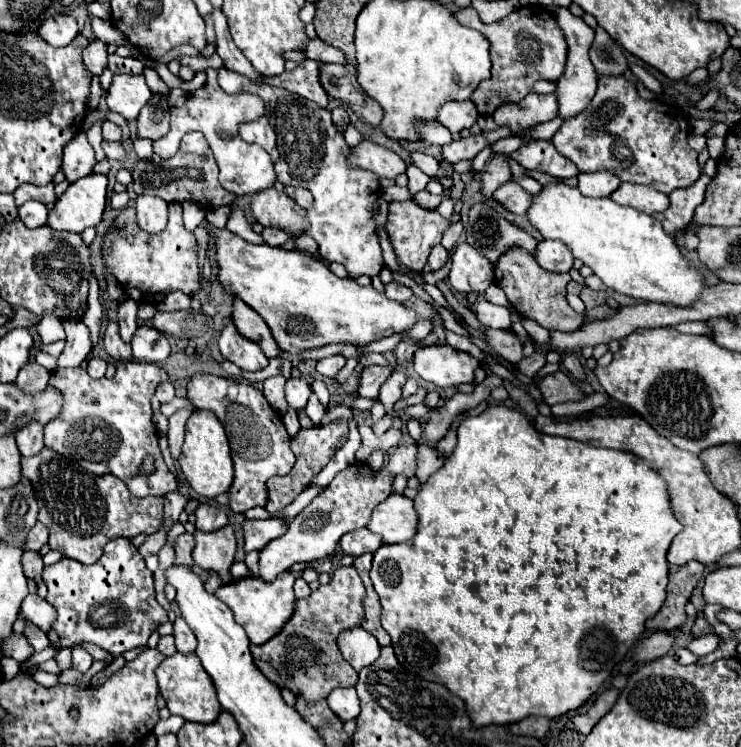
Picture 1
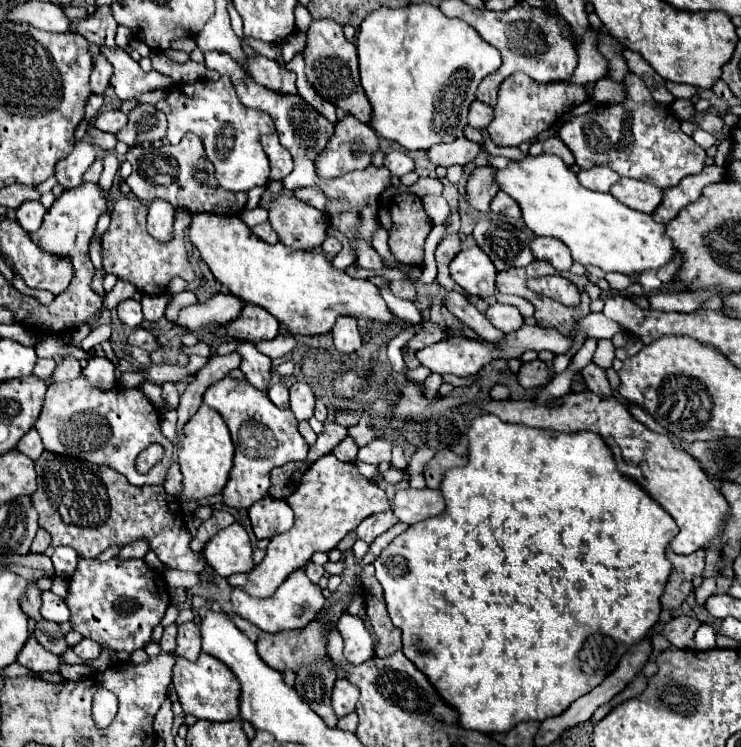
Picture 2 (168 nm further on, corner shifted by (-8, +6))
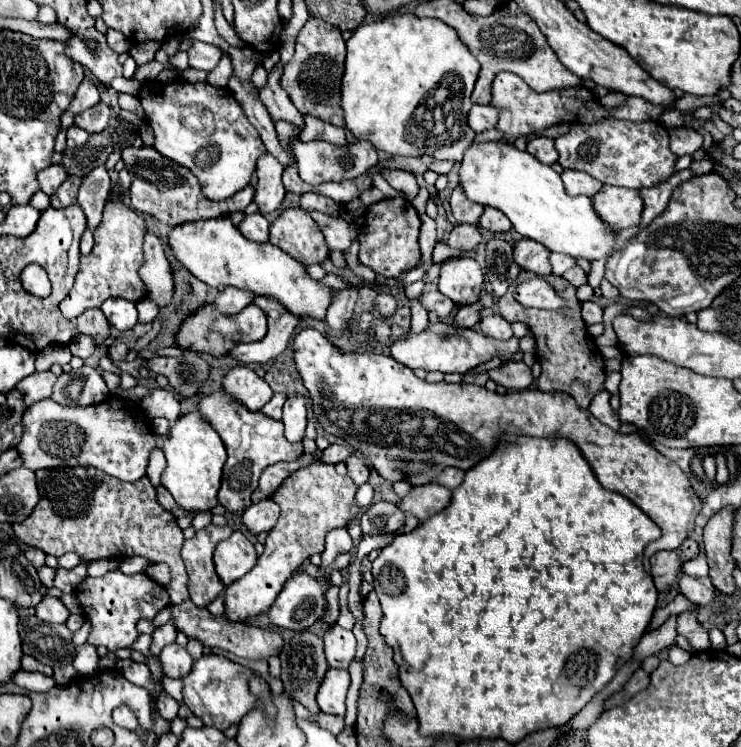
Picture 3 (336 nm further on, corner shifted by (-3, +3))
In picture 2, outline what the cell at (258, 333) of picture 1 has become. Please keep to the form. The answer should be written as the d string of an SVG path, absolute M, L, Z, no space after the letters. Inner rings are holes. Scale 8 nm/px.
M246 303L240 315L228 325L216 329L216 337L232 337L240 341L270 341L278 335L278 321L264 307Z

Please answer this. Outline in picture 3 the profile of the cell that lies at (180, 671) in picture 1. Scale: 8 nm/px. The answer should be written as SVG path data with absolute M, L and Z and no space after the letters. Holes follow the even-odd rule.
M219 654L201 656L193 662L193 668L187 676L181 678L183 682L183 704L203 720L205 726L213 726L217 730L227 730L231 724L239 724L241 718L255 708L255 698L247 692L247 672L243 666L231 662Z

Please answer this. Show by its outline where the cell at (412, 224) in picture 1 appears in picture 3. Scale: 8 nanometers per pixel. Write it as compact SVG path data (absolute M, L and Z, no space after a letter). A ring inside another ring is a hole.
M385 198L377 204L373 204L369 210L367 210L367 216L365 216L365 224L361 226L361 232L359 232L359 262L367 268L371 268L373 272L381 274L381 276L399 276L411 268L415 268L419 262L421 262L421 252L419 252L419 226L421 226L421 220L419 220L419 214L417 210L413 208L413 204L405 198Z

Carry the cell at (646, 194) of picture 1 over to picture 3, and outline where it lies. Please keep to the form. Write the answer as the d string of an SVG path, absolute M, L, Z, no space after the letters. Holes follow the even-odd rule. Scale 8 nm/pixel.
M605 184L593 198L599 216L603 216L603 220L607 220L613 228L623 230L641 222L643 200L639 190Z

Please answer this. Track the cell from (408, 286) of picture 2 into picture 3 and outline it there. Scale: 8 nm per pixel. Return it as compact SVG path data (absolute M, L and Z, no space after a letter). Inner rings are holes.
M379 292L377 298L375 298L375 308L377 308L379 314L391 316L391 314L395 314L395 310L397 310L397 300L395 300L395 296L389 294L389 292Z

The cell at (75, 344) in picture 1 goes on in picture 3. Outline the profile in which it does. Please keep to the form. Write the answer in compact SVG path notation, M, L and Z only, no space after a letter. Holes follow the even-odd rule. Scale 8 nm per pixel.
M51 370L47 372L35 372L31 376L27 376L27 380L21 380L21 384L17 384L15 388L19 388L27 400L27 406L35 404L37 400L49 398L53 394L53 386L57 382L59 376L55 376Z

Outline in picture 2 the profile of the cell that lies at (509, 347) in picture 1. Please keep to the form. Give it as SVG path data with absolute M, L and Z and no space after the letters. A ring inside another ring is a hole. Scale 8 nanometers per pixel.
M456 291L448 293L444 305L452 315L456 315L464 325L474 329L482 339L486 339L486 341L502 341L504 333L500 333L496 327L492 327L490 321L482 313L478 313L478 309L466 297L462 297L460 293L456 293Z

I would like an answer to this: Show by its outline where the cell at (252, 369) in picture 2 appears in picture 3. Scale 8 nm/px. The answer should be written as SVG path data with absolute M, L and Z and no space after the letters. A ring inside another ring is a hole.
M237 366L229 370L227 376L223 378L223 388L227 394L243 402L249 410L261 410L267 404L267 400L271 400L273 396L269 384L245 366Z

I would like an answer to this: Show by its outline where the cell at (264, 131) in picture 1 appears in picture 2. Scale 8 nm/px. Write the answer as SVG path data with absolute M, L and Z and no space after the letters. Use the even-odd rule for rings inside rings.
M264 135L260 139L264 153L268 155L270 161L270 181L282 181L290 171L292 171L292 155L288 153L288 149L284 149L278 141L278 135Z

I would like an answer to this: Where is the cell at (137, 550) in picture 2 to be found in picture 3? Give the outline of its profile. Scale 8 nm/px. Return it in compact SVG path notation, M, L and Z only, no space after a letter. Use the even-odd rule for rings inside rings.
M95 560L89 564L89 574L91 576L103 576L105 572L109 570L115 570L117 568L117 560Z

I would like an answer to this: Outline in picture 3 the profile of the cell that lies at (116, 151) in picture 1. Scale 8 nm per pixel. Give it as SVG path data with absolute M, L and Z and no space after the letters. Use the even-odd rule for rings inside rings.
M71 126L67 132L67 148L75 150L81 148L89 140L89 132L83 132L79 126Z

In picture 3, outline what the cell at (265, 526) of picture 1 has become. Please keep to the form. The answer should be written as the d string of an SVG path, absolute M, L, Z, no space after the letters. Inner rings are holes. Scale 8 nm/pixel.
M267 498L267 500L261 500L257 504L251 504L243 512L243 524L247 526L247 530L251 534L269 532L277 524L279 514L281 514L281 508L271 498Z

